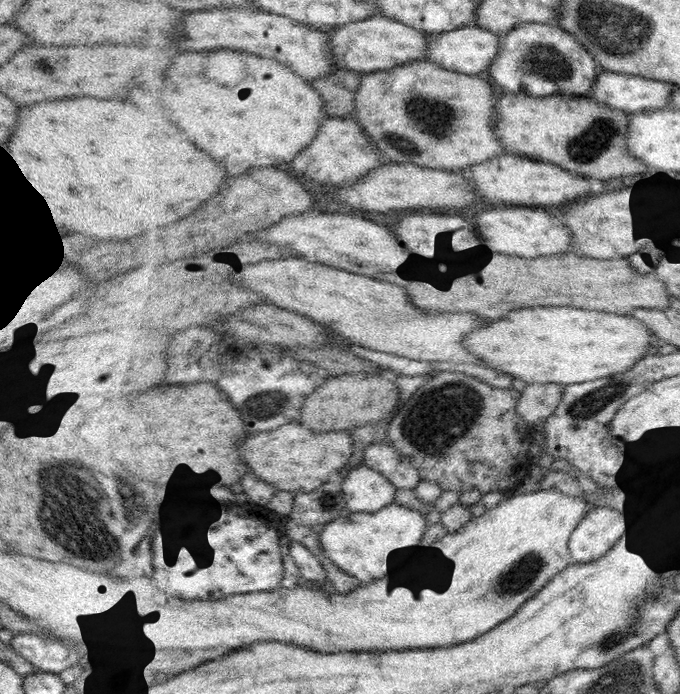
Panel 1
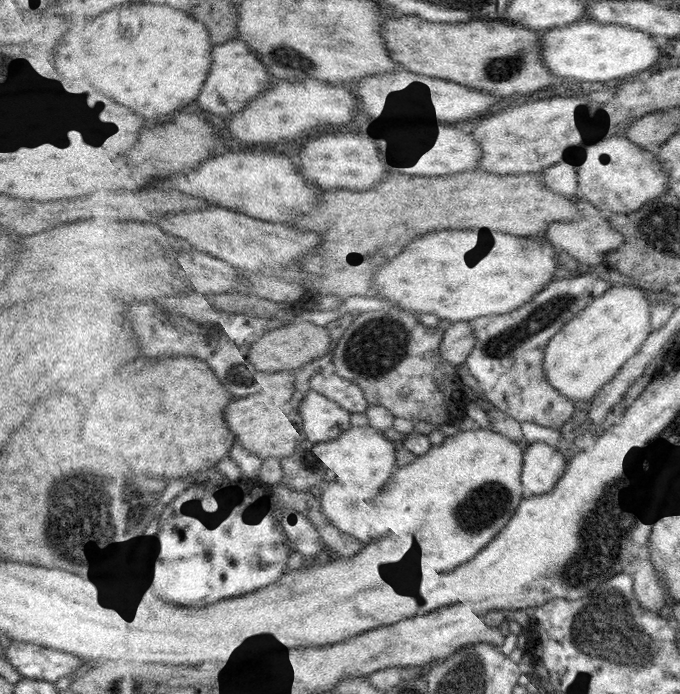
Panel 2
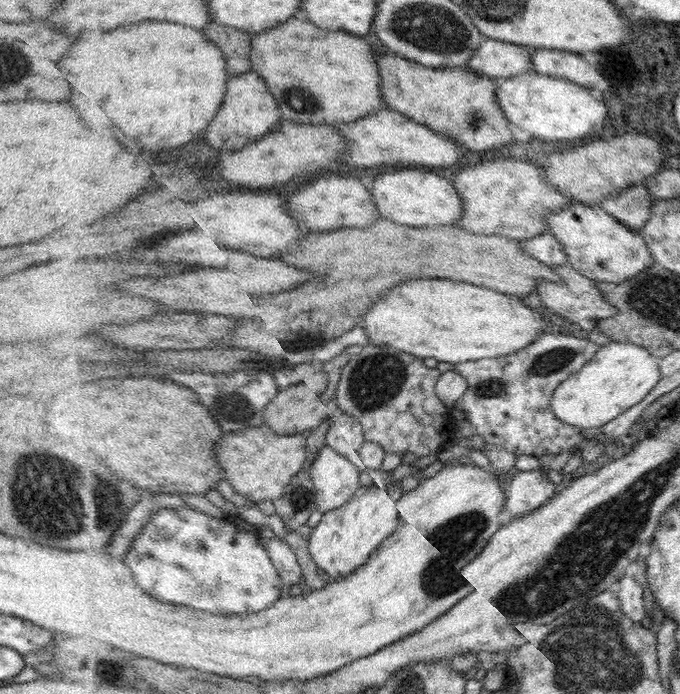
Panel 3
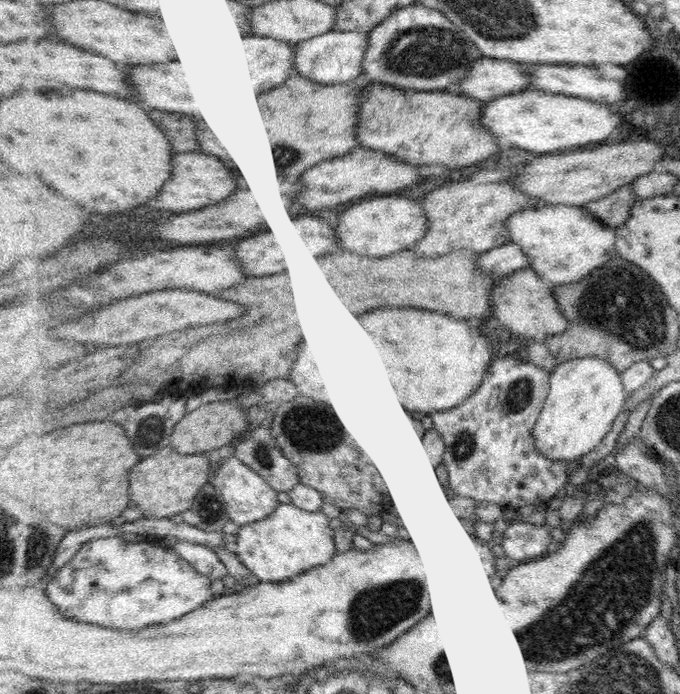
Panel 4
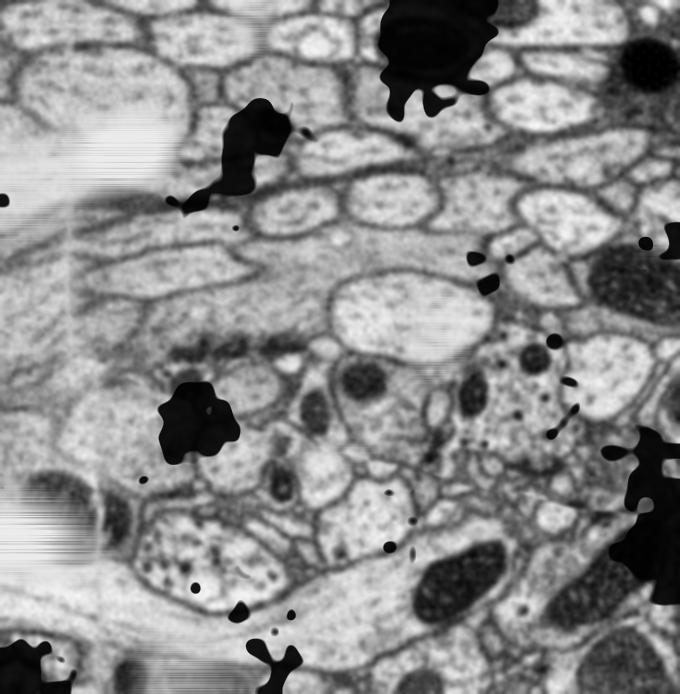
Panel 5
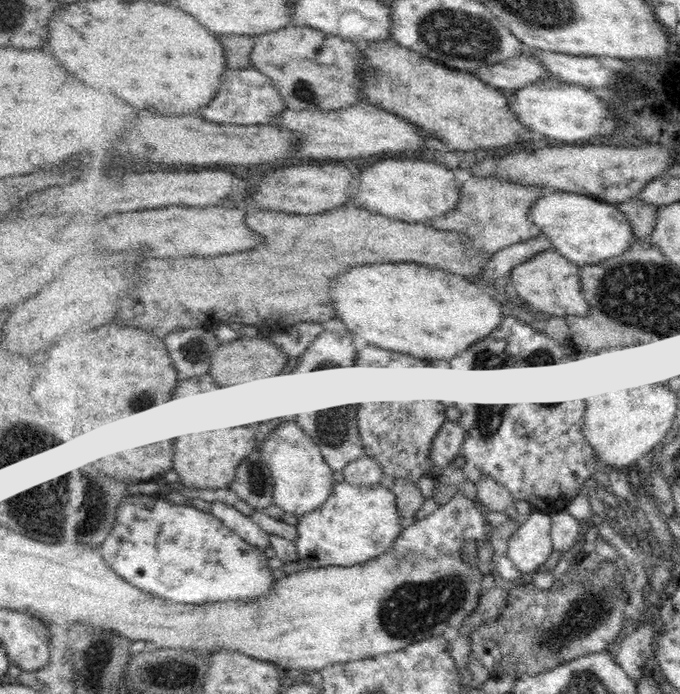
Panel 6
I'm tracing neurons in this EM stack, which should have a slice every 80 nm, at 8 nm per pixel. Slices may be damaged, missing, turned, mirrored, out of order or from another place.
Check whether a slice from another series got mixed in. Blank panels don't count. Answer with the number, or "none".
none

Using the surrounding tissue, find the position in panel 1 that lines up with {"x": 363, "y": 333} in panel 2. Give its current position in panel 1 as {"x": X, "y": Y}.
{"x": 429, "y": 394}

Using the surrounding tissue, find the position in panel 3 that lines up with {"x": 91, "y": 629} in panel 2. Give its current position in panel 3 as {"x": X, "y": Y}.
{"x": 55, "y": 601}

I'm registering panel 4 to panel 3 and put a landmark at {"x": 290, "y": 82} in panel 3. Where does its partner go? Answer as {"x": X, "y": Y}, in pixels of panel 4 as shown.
{"x": 287, "y": 140}

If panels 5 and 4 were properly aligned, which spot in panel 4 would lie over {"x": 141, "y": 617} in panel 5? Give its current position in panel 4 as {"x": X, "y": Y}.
{"x": 52, "y": 642}

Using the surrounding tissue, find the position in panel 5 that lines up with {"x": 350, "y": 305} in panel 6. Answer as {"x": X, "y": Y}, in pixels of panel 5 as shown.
{"x": 334, "y": 319}

